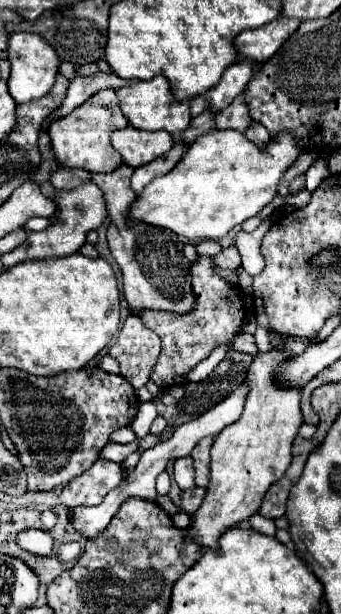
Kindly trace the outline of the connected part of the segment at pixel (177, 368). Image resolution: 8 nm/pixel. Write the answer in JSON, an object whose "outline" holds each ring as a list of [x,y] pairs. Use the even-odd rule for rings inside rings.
{"outline":[[[199,256],[191,266],[191,282],[195,294],[195,308],[185,314],[173,314],[165,310],[141,310],[141,322],[161,338],[161,356],[151,372],[151,380],[159,388],[171,388],[177,378],[187,376],[201,360],[205,360],[213,348],[229,338],[235,338],[245,324],[243,290],[219,276],[213,258]]]}

